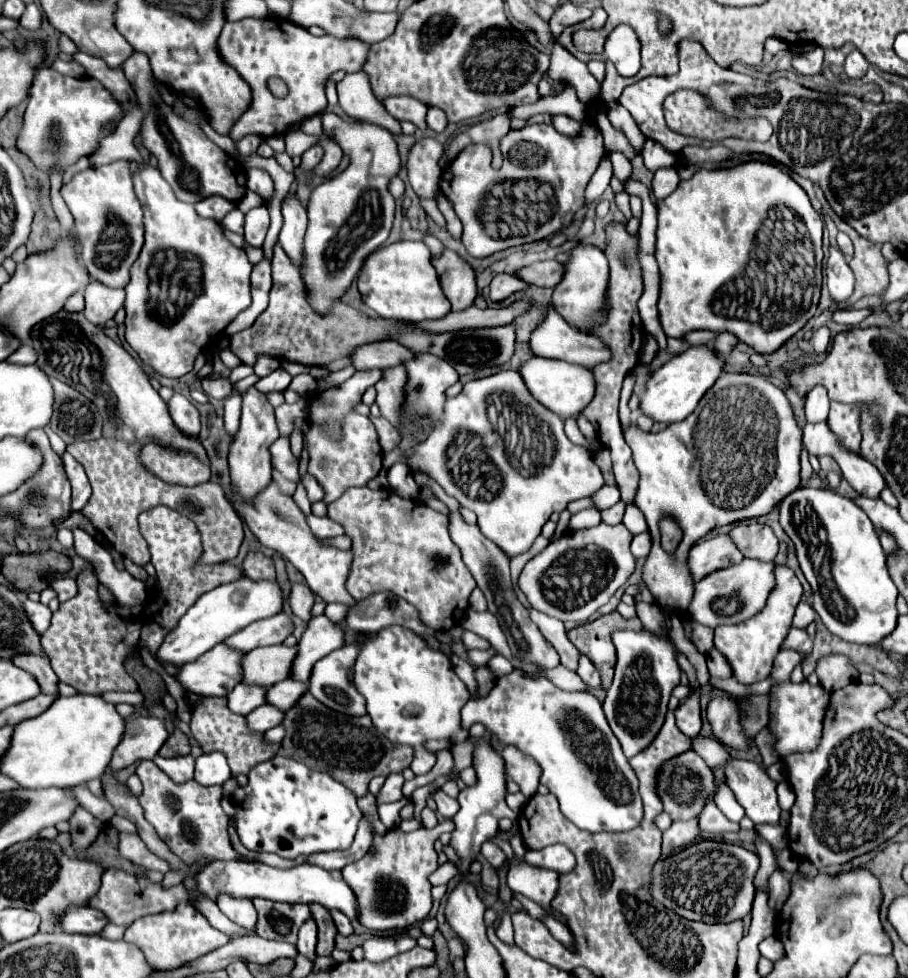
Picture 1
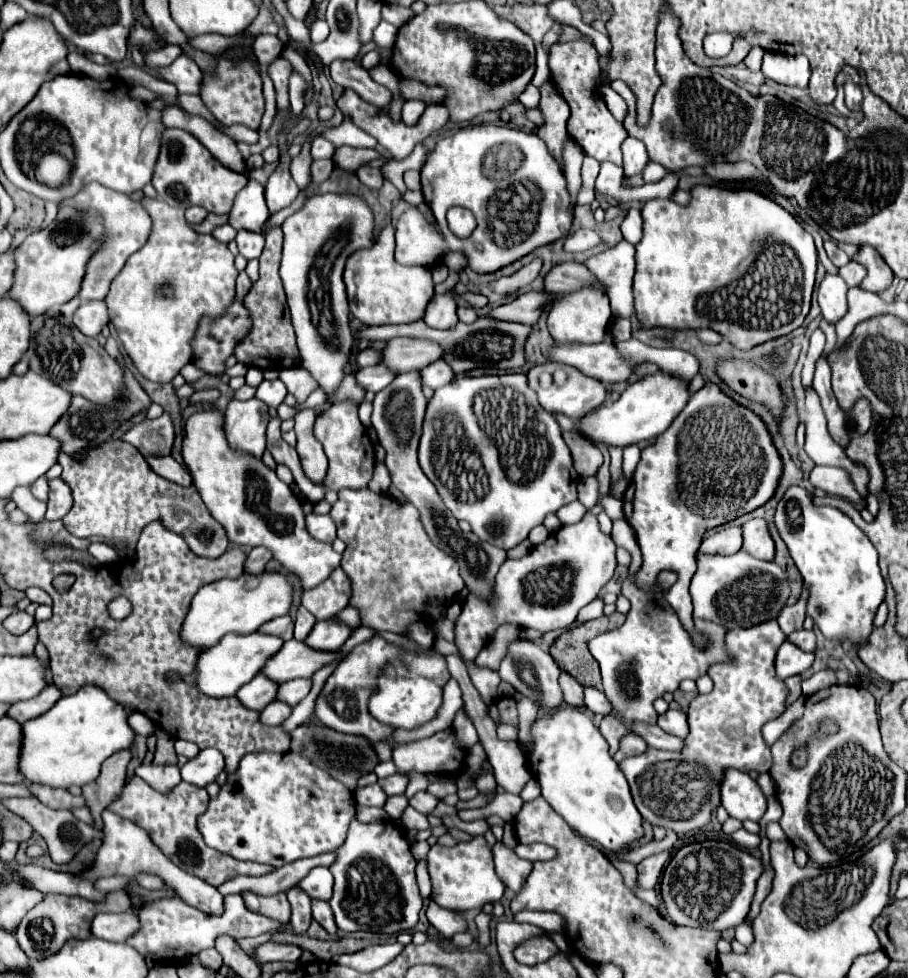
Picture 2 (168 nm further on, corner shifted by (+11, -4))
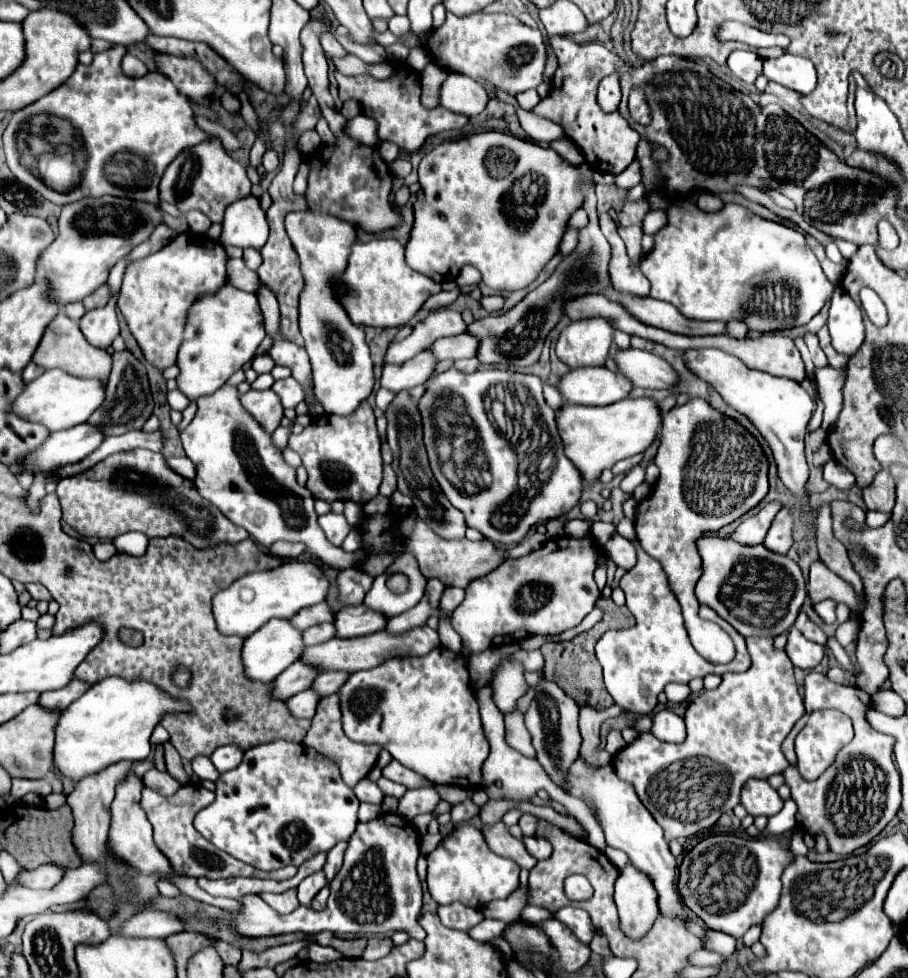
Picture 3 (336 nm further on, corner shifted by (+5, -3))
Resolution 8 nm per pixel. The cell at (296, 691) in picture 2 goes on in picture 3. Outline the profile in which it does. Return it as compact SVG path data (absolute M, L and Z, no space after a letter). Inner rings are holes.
M342 670L340 672L324 672L318 676L318 680L314 680L312 688L316 692L322 692L322 696L328 696L328 694L338 692L344 686L344 682L348 680L348 676L350 676L350 672L342 672Z

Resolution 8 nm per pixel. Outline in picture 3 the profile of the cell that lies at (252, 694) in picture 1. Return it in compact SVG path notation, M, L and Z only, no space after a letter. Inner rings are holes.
M302 660L294 662L290 668L286 668L274 682L274 698L278 700L288 700L290 696L310 688L310 684L316 680L316 676L322 674L322 670L314 668L312 664L306 664Z

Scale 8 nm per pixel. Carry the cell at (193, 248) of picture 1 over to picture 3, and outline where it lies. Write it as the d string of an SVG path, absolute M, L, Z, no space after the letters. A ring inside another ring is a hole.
M182 232L160 252L134 260L126 266L118 294L118 308L152 366L164 370L176 364L176 354L182 342L182 324L186 322L186 308L190 308L194 296L200 296L202 292L216 292L218 286L226 284L226 262L228 254L218 240Z

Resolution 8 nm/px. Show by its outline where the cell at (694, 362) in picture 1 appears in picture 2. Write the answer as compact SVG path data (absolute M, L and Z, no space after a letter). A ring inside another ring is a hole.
M656 371L628 385L626 391L620 395L620 399L614 401L612 405L604 405L596 409L594 413L582 417L580 429L592 441L614 445L614 447L626 447L644 439L654 439L660 433L664 433L672 425L674 417L678 417L678 413L686 407L690 399L688 387L690 387L690 381L674 373Z

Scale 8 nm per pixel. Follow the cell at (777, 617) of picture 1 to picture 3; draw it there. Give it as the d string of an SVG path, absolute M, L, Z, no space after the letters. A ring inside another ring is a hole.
M746 638L746 646L752 656L752 666L742 674L724 674L722 684L716 690L704 690L690 702L684 714L684 742L656 742L652 734L640 734L632 744L622 748L622 752L612 758L614 772L620 780L626 780L634 786L640 802L664 828L664 838L668 842L676 838L688 838L704 828L710 828L724 812L740 804L740 790L750 778L768 780L772 774L784 772L790 764L780 746L796 720L804 714L804 702L798 694L792 662L784 650L776 650L772 646L772 638Z

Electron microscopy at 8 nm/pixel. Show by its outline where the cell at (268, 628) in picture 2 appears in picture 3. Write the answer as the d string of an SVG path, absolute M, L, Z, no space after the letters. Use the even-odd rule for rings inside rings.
M322 602L322 604L316 604L316 606L310 606L310 608L304 608L302 612L298 612L290 622L296 626L296 628L310 628L310 626L316 626L316 624L322 624L322 622L334 622L334 610Z

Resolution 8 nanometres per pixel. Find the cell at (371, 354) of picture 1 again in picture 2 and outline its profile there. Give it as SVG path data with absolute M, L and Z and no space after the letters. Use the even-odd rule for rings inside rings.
M396 337L384 345L382 365L386 365L394 373L418 371L424 365L440 359L440 347L434 341L420 341L420 339L406 339Z

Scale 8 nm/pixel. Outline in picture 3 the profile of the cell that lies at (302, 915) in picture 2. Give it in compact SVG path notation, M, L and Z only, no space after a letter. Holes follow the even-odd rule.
M322 870L316 872L316 874L310 874L308 878L304 878L304 880L300 882L300 886L298 886L298 900L300 900L300 904L310 908L312 898L314 898L314 896L320 892L320 888L324 888L326 884L328 884L328 880L326 880L326 876L324 876Z

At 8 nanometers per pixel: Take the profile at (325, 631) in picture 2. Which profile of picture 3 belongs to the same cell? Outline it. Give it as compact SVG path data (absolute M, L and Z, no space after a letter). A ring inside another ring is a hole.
M364 604L342 608L336 614L336 634L338 638L356 638L364 634L374 634L386 628L388 618L382 612L370 610Z

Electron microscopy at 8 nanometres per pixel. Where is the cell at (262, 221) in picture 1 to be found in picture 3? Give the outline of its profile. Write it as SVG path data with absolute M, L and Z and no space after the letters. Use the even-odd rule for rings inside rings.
M244 250L242 260L244 260L244 264L246 264L250 270L258 270L258 266L262 264L260 250Z

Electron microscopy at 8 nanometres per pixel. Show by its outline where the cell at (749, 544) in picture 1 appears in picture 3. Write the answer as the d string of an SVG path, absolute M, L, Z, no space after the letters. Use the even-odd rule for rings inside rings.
M782 508L778 516L774 518L774 524L770 526L770 532L766 534L766 548L778 554L786 554L792 546L792 530L794 530L794 520L792 520L792 510Z

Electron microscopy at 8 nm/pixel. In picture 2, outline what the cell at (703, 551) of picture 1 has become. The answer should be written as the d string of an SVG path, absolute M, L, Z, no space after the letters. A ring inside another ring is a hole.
M728 527L706 537L698 549L698 555L732 555L740 551L740 545L740 527Z

